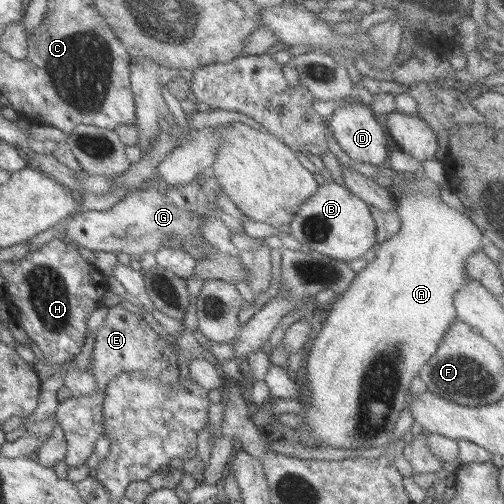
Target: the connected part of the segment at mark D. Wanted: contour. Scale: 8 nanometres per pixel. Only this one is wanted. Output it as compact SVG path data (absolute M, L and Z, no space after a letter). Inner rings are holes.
M346 103L343 107L336 108L328 122L330 135L335 139L337 146L355 162L364 162L375 167L380 166L387 158L387 140L383 128L375 121L369 107L363 103Z

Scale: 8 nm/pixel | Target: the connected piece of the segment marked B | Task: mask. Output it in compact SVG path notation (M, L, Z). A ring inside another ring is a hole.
M332 180L317 187L314 194L307 198L293 215L293 221L288 226L289 235L297 241L300 248L339 262L348 263L359 259L377 245L375 224L366 202L349 192L344 185L335 184Z

